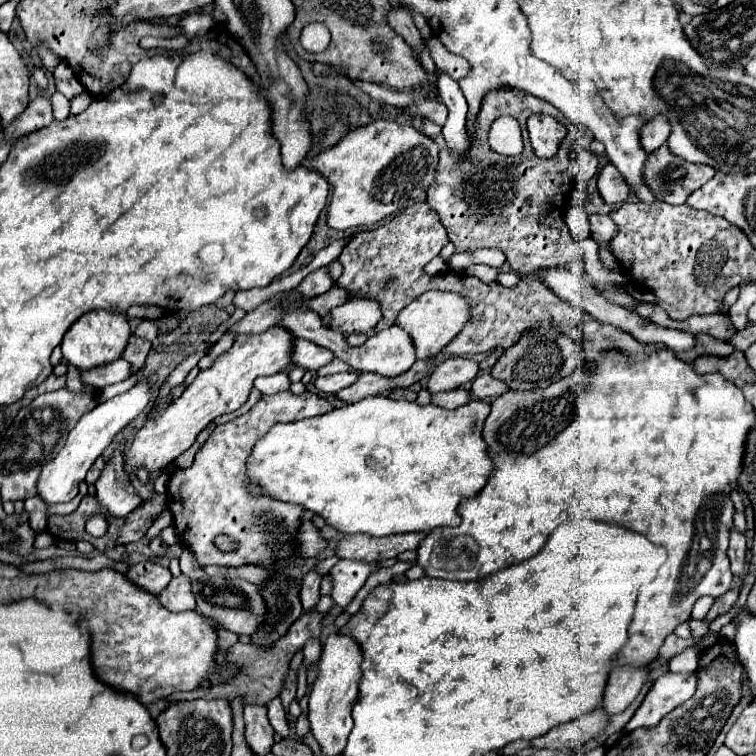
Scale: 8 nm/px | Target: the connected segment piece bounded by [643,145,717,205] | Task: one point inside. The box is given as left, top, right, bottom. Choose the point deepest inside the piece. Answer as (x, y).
(659, 171)

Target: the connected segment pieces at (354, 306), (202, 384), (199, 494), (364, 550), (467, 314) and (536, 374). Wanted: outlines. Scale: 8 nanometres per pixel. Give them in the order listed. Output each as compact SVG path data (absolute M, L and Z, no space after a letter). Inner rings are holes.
M359 297L359 299L349 299L347 303L335 307L335 311L331 311L329 327L341 331L343 335L369 333L371 329L375 329L381 317L383 313L377 299Z
M281 325L269 327L267 331L263 331L263 333L259 333L259 335L239 335L239 337L235 337L233 347L231 347L227 353L223 353L221 357L217 357L217 361L213 363L213 367L201 371L201 373L195 377L195 381L183 391L183 395L177 397L177 399L167 407L165 413L161 413L161 415L155 417L155 419L147 419L147 421L145 421L145 425L137 431L135 441L133 441L131 449L129 449L129 453L127 453L127 467L125 467L125 471L127 471L127 473L135 473L135 469L137 469L139 465L145 465L149 471L159 471L159 469L163 469L165 465L169 465L171 461L175 461L183 451L187 451L187 449L195 443L197 435L199 435L213 419L217 419L219 415L237 411L237 409L249 399L249 391L253 389L253 381L255 381L257 377L261 377L261 375L275 375L275 373L287 369L289 365L293 365L293 361L291 361L293 349L295 349L295 335L293 335L291 331L287 331L285 327L281 327Z
M291 391L269 397L265 395L245 415L225 425L217 425L205 445L197 451L189 469L175 469L171 473L167 481L167 505L173 513L173 527L177 527L181 543L187 543L201 567L241 567L267 559L295 559L303 507L295 503L283 503L263 493L259 495L259 491L253 493L247 483L247 459L255 441L265 437L275 423L301 421L305 417L317 417L333 409L335 407L327 399L311 391L305 391L303 395L293 395ZM221 533L229 535L237 543L235 551L221 551L215 545L215 539Z
M399 533L389 537L371 535L345 535L339 541L337 555L341 559L361 559L361 561L383 561L397 557L403 551L417 549L427 533Z
M427 291L413 303L409 303L397 317L397 323L411 333L411 339L417 349L417 357L431 357L439 353L463 327L465 323L471 321L471 305L469 301L451 291Z
M541 321L533 329L525 331L515 345L505 349L505 353L499 357L495 367L491 369L491 375L495 379L501 379L507 383L509 389L525 391L535 387L547 387L555 379L571 375L571 371L585 363L585 353L577 341L563 335L551 321Z

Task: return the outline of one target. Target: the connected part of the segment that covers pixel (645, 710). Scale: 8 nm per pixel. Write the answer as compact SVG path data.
M667 673L659 677L653 683L647 697L643 699L637 713L625 725L625 731L631 733L639 727L657 725L669 711L691 699L695 691L697 691L697 673L687 673L687 675Z

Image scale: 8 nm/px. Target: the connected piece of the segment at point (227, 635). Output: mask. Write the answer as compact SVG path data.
M221 627L221 631L219 631L219 655L223 655L237 641L239 641L239 635L235 635L235 633L231 633L231 631Z

